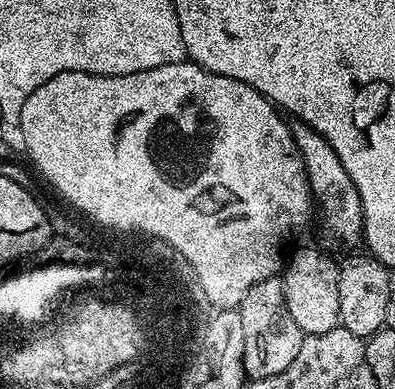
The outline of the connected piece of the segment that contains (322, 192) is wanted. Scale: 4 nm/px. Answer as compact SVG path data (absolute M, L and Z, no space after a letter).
M296 125L291 128L291 132L300 160L304 163L315 210L320 210L321 229L332 239L339 235L345 235L348 239L356 235L357 238L362 231L364 213L360 210L360 195L356 192L342 161L334 153L332 146L313 127Z

